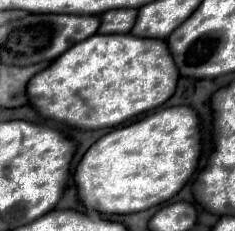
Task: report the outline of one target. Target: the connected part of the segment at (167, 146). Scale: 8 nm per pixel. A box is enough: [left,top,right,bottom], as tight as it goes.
[73,107,201,215]

